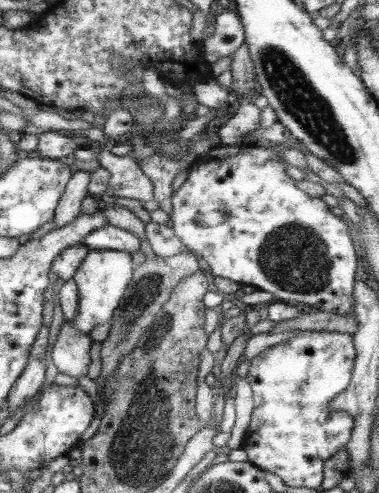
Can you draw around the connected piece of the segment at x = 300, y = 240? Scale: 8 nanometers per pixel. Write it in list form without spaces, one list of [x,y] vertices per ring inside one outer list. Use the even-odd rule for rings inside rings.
[[[243,142],[233,145],[219,144],[211,147],[207,150],[207,153],[196,156],[196,160],[188,168],[186,181],[172,195],[171,205],[173,206],[169,225],[187,249],[201,255],[207,261],[213,276],[231,279],[231,281],[236,281],[242,286],[252,285],[255,289],[271,293],[275,300],[293,305],[303,305],[306,311],[325,311],[327,313],[343,313],[343,315],[354,313],[355,296],[353,296],[353,289],[356,283],[355,269],[357,269],[359,257],[357,257],[357,251],[353,246],[348,225],[341,217],[336,217],[333,213],[330,213],[330,209],[323,199],[313,197],[306,190],[297,186],[297,183],[285,173],[285,161],[279,155],[275,155],[273,151],[267,151],[267,148],[263,146]]]

